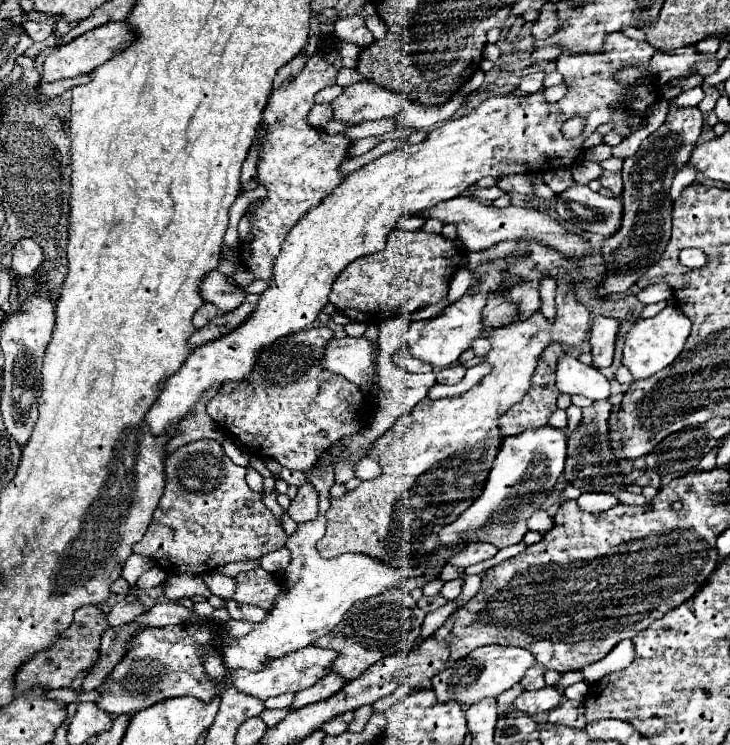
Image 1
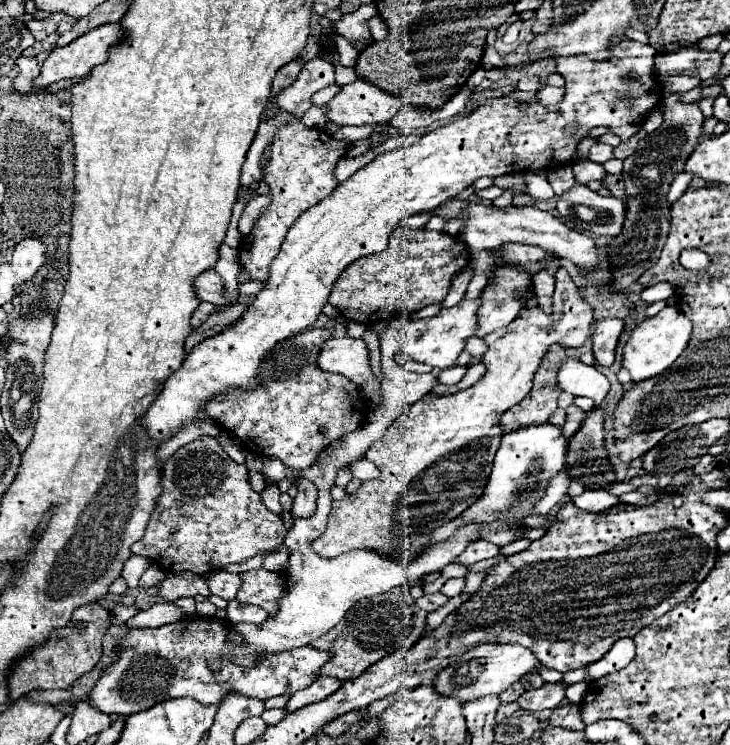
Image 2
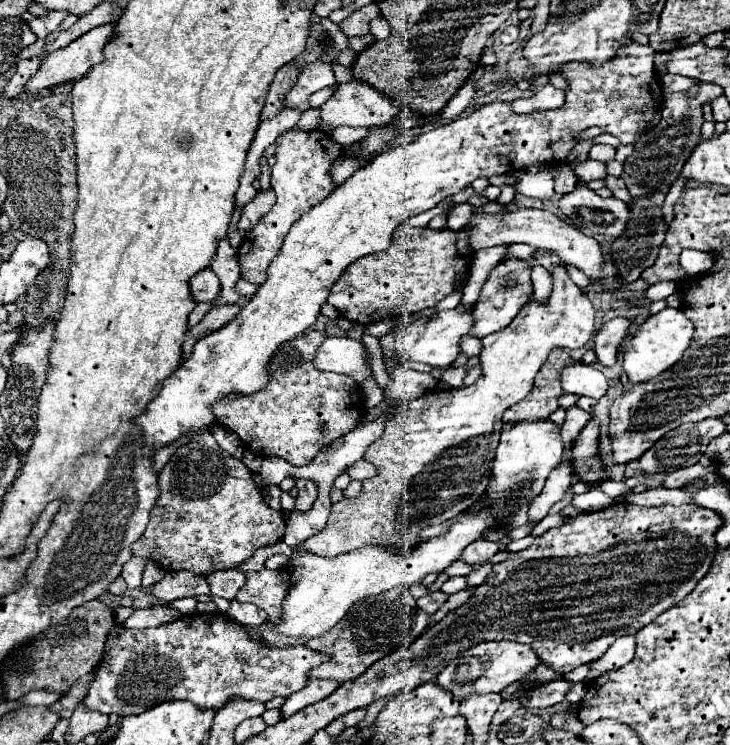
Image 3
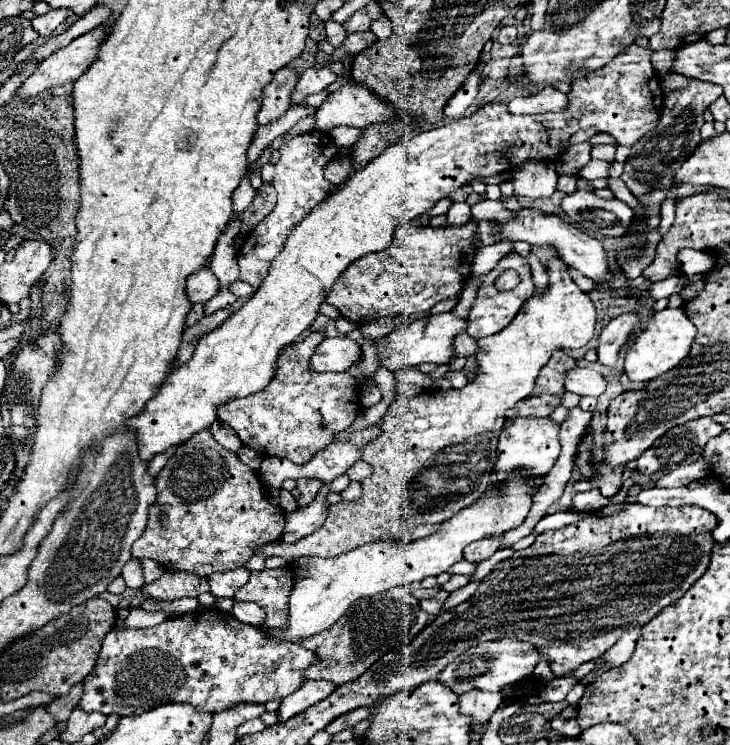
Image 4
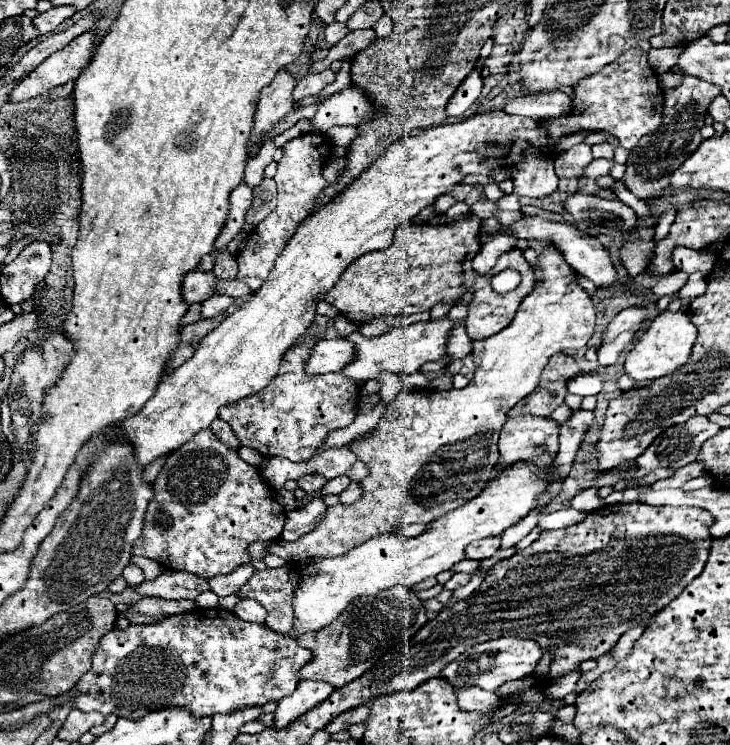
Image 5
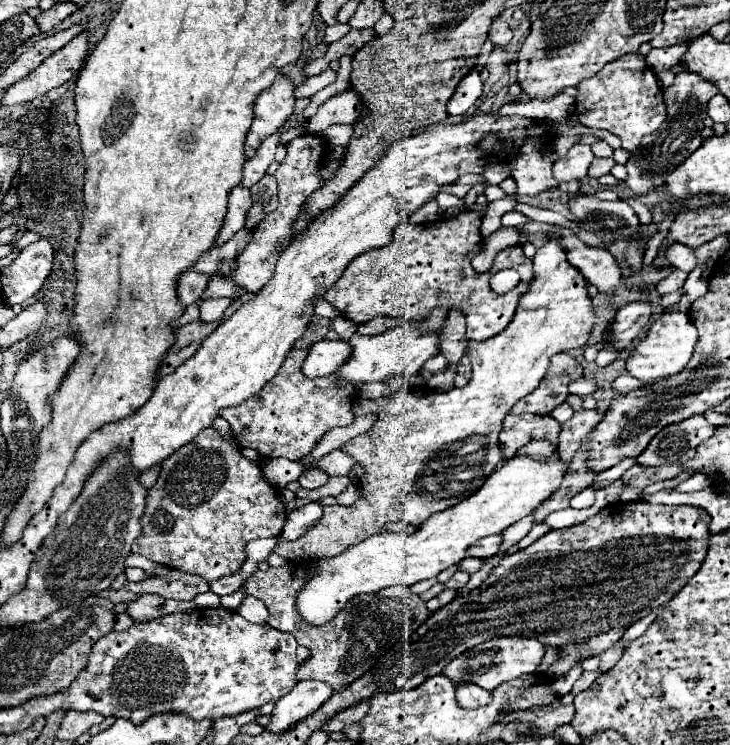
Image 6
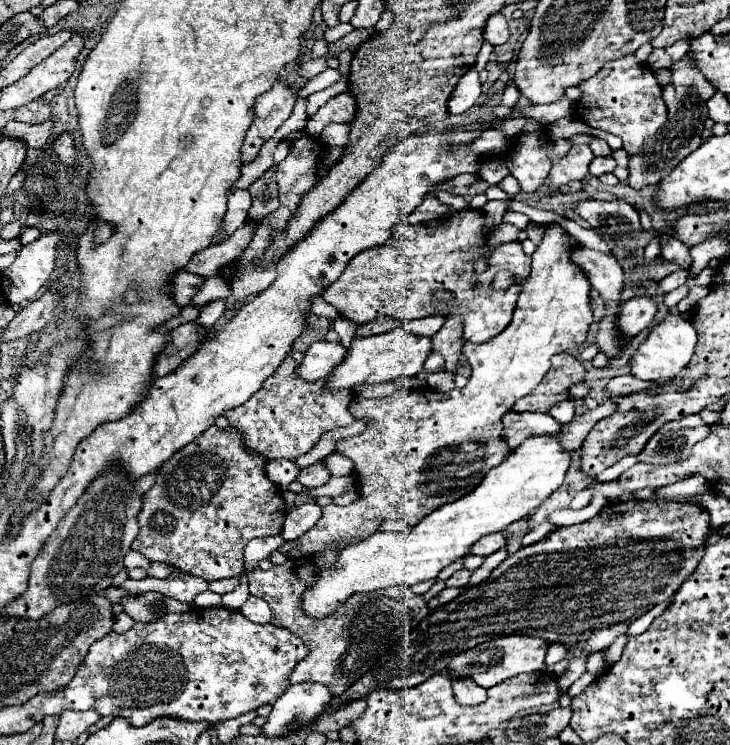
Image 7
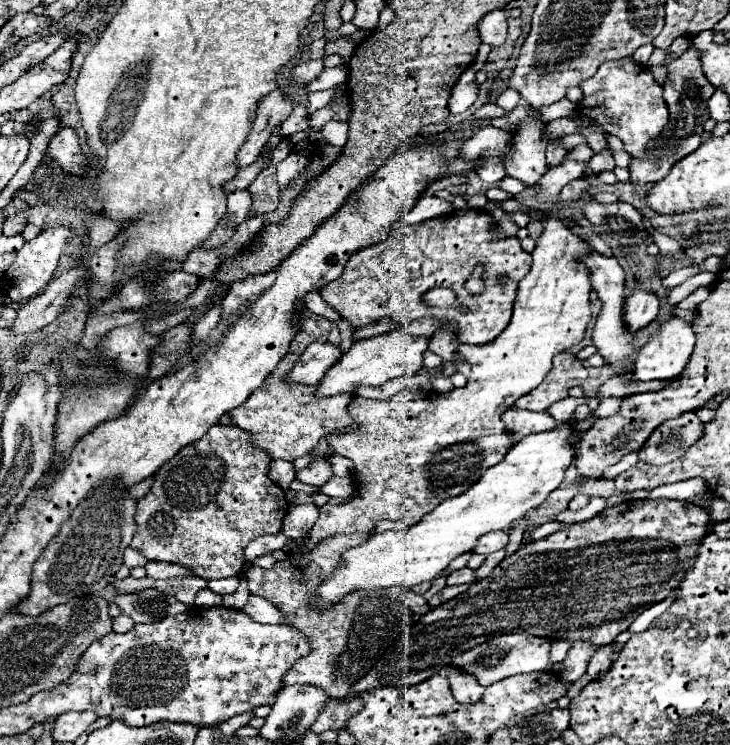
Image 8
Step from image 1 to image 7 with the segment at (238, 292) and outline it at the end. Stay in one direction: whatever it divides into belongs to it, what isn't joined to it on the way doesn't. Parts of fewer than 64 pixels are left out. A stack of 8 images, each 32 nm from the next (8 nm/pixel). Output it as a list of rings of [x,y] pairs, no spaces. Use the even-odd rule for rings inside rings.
[[[178,272],[174,278],[172,278],[172,294],[174,294],[174,300],[180,304],[180,306],[188,306],[192,302],[192,298],[198,294],[200,286],[204,284],[204,276],[198,276],[198,274],[192,274],[192,272]]]

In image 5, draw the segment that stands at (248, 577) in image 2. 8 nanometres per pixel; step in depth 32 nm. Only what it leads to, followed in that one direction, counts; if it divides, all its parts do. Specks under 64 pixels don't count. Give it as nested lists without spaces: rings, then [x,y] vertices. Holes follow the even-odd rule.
[[[296,564],[282,568],[266,568],[252,574],[252,578],[238,590],[238,596],[252,598],[268,612],[266,626],[276,632],[286,633],[292,628],[292,596],[298,588],[300,572]]]

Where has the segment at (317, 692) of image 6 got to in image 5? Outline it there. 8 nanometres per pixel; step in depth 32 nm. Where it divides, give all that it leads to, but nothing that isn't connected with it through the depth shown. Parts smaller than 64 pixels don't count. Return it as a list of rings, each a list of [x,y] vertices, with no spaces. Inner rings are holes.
[[[302,680],[290,696],[286,696],[278,702],[278,708],[274,712],[274,716],[276,716],[274,728],[288,726],[292,720],[296,720],[304,712],[308,712],[310,708],[314,708],[322,700],[326,700],[332,692],[334,692],[334,688],[328,682]]]

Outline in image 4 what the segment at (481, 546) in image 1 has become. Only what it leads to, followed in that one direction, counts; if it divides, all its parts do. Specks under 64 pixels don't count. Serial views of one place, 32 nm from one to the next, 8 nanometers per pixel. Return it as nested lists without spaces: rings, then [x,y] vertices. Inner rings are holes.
[[[500,538],[476,540],[476,542],[468,544],[468,548],[464,548],[464,560],[478,564],[482,560],[488,560],[498,548],[500,548]]]

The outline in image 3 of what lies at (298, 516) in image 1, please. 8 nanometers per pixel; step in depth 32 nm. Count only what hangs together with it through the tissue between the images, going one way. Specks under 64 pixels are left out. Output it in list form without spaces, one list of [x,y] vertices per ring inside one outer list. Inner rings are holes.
[[[296,480],[296,488],[298,488],[298,496],[296,496],[296,504],[294,510],[296,512],[308,512],[308,508],[312,508],[318,488],[316,484],[312,484],[312,480]]]

